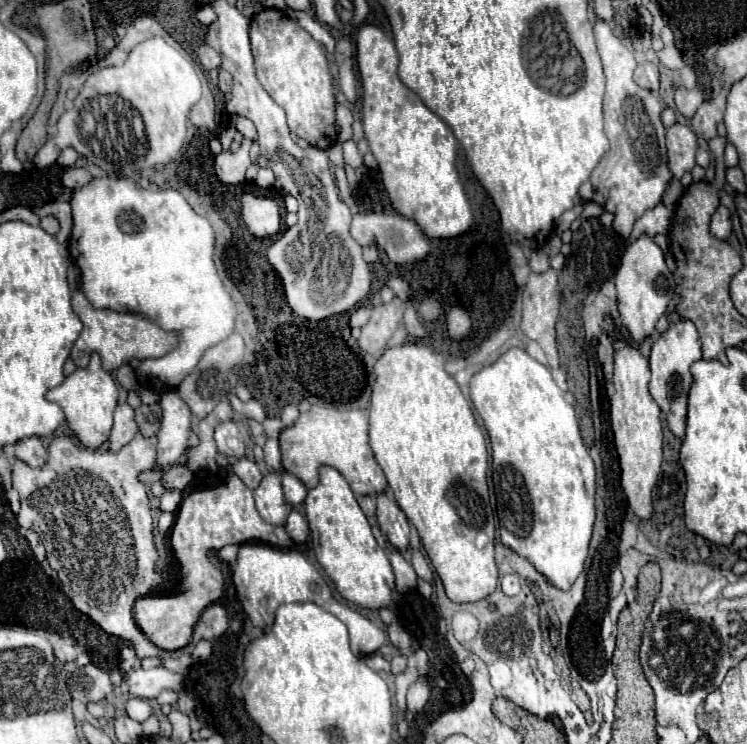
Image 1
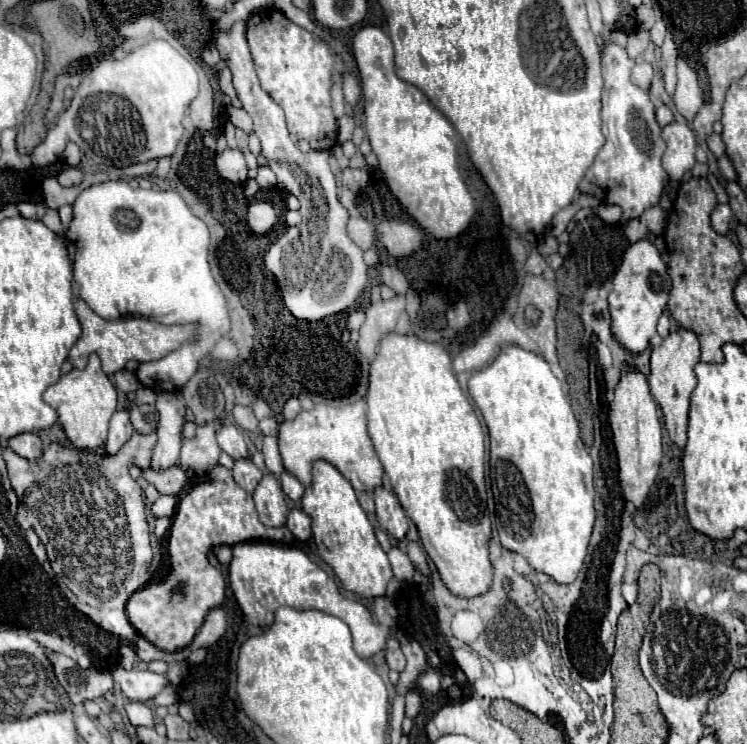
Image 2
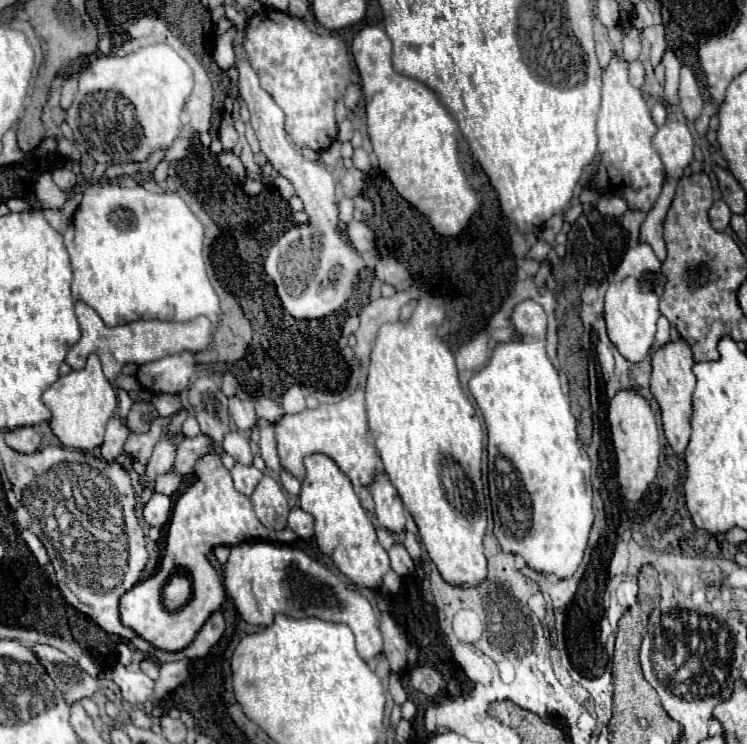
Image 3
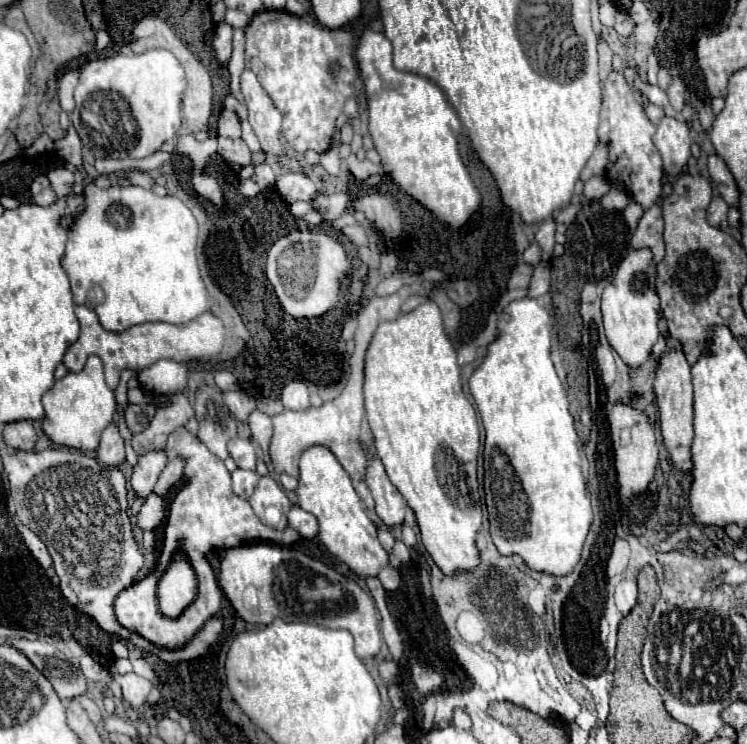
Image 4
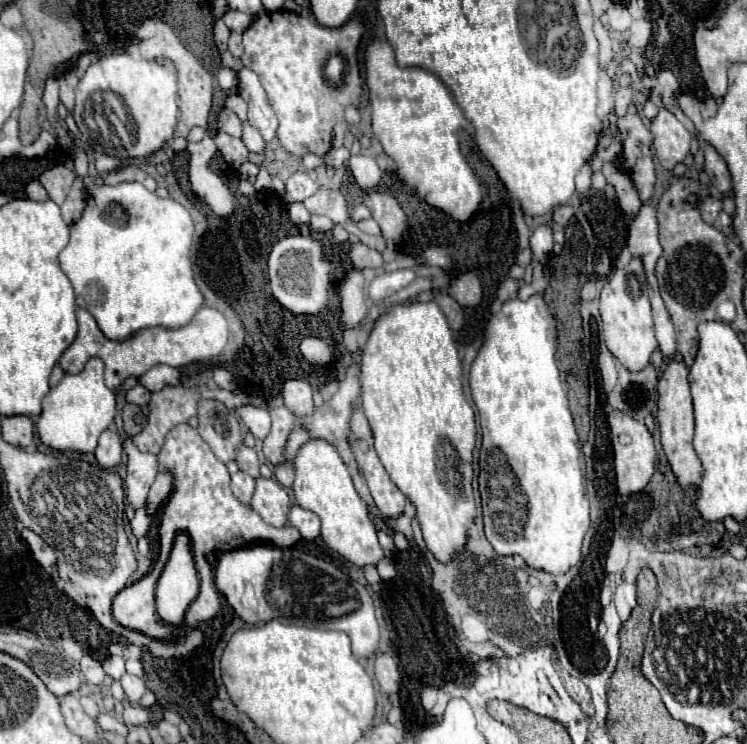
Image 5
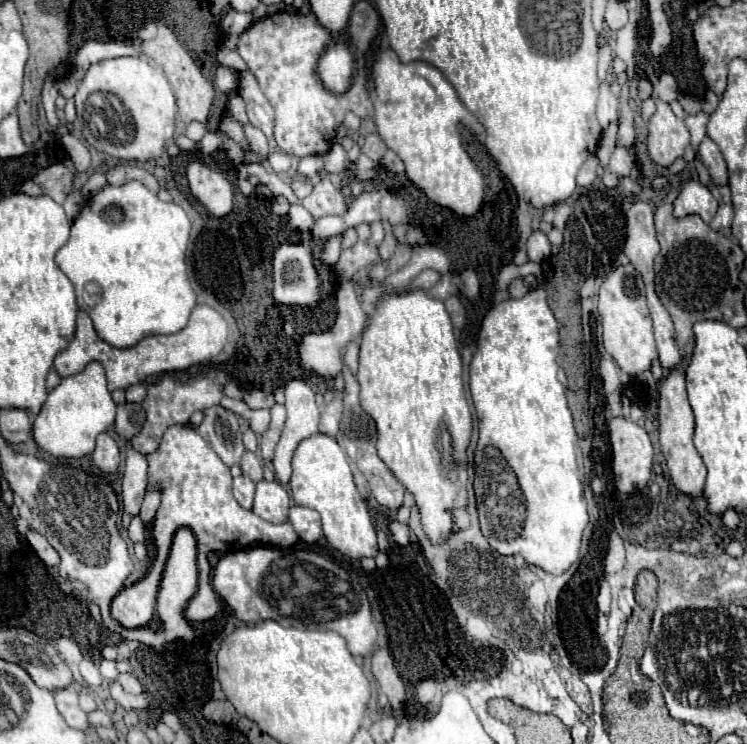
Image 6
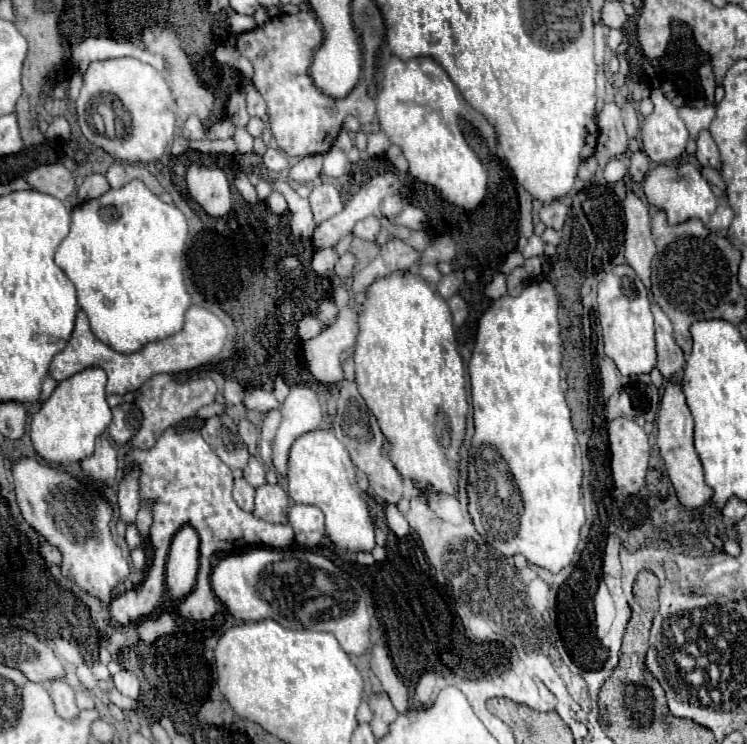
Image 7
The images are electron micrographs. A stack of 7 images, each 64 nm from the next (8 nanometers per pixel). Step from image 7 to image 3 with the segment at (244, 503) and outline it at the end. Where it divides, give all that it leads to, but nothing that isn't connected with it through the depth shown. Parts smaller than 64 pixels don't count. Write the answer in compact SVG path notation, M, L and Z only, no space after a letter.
M236 464L234 470L232 470L232 478L234 478L234 488L244 494L244 496L250 496L256 488L256 484L262 480L262 472L256 470L254 466L242 466L242 464Z

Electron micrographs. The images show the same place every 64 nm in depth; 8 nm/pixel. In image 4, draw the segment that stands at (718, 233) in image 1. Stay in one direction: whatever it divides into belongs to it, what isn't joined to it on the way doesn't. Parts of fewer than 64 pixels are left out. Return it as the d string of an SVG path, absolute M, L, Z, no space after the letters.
M720 196L714 198L714 200L710 202L708 210L706 210L706 220L708 220L708 224L718 226L718 224L726 218L726 212L728 212L728 204L726 204Z

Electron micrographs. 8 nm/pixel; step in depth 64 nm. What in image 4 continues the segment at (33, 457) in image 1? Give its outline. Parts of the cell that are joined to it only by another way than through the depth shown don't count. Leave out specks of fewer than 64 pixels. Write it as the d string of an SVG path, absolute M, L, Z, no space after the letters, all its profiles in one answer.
M18 420L4 424L4 442L18 450L34 450L36 444L36 430L30 420Z

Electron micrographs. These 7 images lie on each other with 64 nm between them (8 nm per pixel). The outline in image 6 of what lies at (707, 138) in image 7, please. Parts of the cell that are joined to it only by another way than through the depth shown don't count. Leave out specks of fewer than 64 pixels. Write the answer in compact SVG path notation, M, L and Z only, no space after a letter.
M704 136L704 140L698 146L698 156L700 156L702 164L708 168L710 178L712 178L714 184L726 184L728 182L726 162L724 162L718 146L712 142L712 138Z

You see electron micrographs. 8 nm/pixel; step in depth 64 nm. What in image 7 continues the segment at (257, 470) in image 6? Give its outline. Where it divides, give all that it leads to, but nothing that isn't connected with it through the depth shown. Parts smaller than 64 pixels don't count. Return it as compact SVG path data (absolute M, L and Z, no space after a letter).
M250 458L248 466L244 468L244 478L246 478L254 488L258 488L260 484L266 484L266 470L264 470L264 466L262 466L256 458Z

